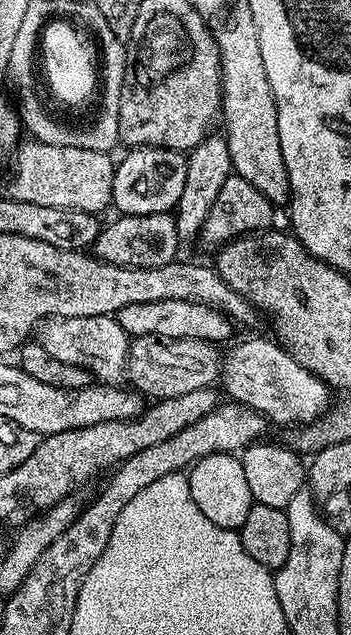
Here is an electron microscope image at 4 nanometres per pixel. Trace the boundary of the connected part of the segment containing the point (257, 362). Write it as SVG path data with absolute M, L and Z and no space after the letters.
M253 336L224 353L221 362L220 387L230 401L245 404L265 416L266 421L288 426L304 426L324 415L330 407L331 389L315 374L308 372L276 339Z

